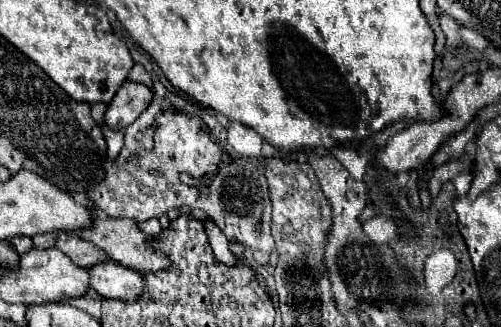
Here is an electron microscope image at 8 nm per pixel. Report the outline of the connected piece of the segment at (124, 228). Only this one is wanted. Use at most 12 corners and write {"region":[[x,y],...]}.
{"region":[[94,219],[80,233],[112,261],[156,273],[170,259],[130,219]]}

